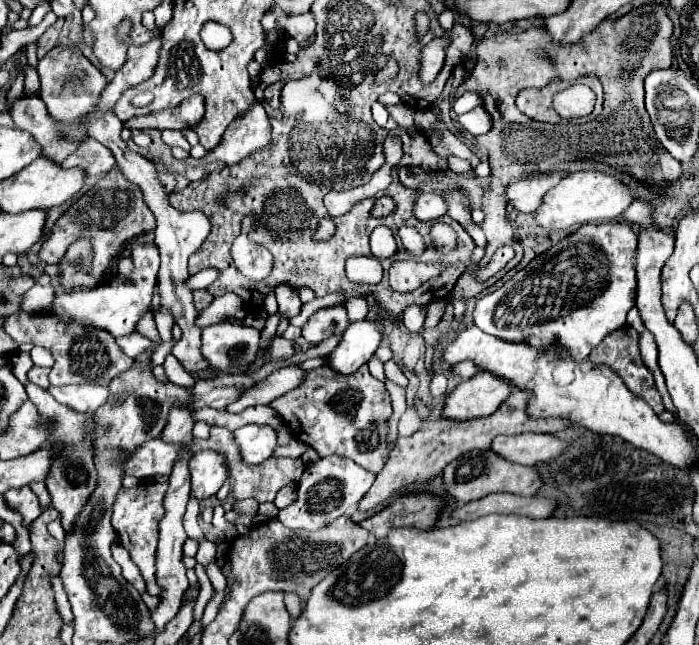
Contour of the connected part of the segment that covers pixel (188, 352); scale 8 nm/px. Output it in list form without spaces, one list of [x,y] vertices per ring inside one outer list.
[[[108,110],[104,112],[96,122],[92,122],[92,126],[88,126],[88,136],[98,140],[100,144],[104,144],[106,148],[112,150],[120,170],[124,172],[124,176],[138,184],[144,192],[144,198],[146,198],[146,204],[148,208],[154,212],[156,216],[156,246],[160,250],[160,274],[158,274],[158,292],[160,292],[160,304],[172,312],[176,324],[182,328],[182,338],[178,340],[178,344],[172,348],[172,354],[180,360],[180,364],[184,366],[184,370],[200,380],[200,374],[210,374],[210,376],[220,376],[220,372],[216,368],[210,366],[210,362],[202,356],[200,352],[200,328],[196,326],[196,318],[198,318],[198,311],[196,310],[193,304],[193,293],[190,291],[190,288],[186,286],[188,284],[188,268],[186,268],[186,262],[188,262],[188,256],[198,250],[198,246],[206,240],[206,236],[210,234],[210,222],[204,214],[196,214],[196,212],[178,212],[174,210],[170,204],[168,204],[168,194],[162,190],[162,186],[158,184],[158,178],[154,174],[154,164],[132,152],[128,148],[128,144],[120,138],[120,132],[122,132],[122,122],[116,118],[114,110]]]

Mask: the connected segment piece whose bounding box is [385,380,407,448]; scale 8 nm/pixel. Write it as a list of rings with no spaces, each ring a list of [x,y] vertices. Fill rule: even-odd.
[[[386,380],[385,387],[390,394],[392,400],[392,408],[393,413],[390,416],[390,420],[388,420],[388,428],[390,428],[390,432],[388,432],[388,442],[390,442],[390,448],[396,444],[396,440],[398,438],[397,424],[401,417],[401,415],[407,409],[406,404],[406,391],[405,388],[400,388],[396,386],[392,381]]]

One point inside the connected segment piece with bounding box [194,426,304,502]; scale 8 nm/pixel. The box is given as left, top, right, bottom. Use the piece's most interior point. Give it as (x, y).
(261, 481)

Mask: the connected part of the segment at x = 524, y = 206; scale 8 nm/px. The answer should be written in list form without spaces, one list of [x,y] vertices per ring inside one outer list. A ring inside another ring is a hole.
[[[544,172],[544,174],[532,174],[528,178],[516,180],[512,182],[506,192],[504,198],[508,202],[512,202],[512,206],[520,212],[536,212],[538,206],[542,204],[544,194],[558,184],[564,176],[568,176],[568,172]]]

